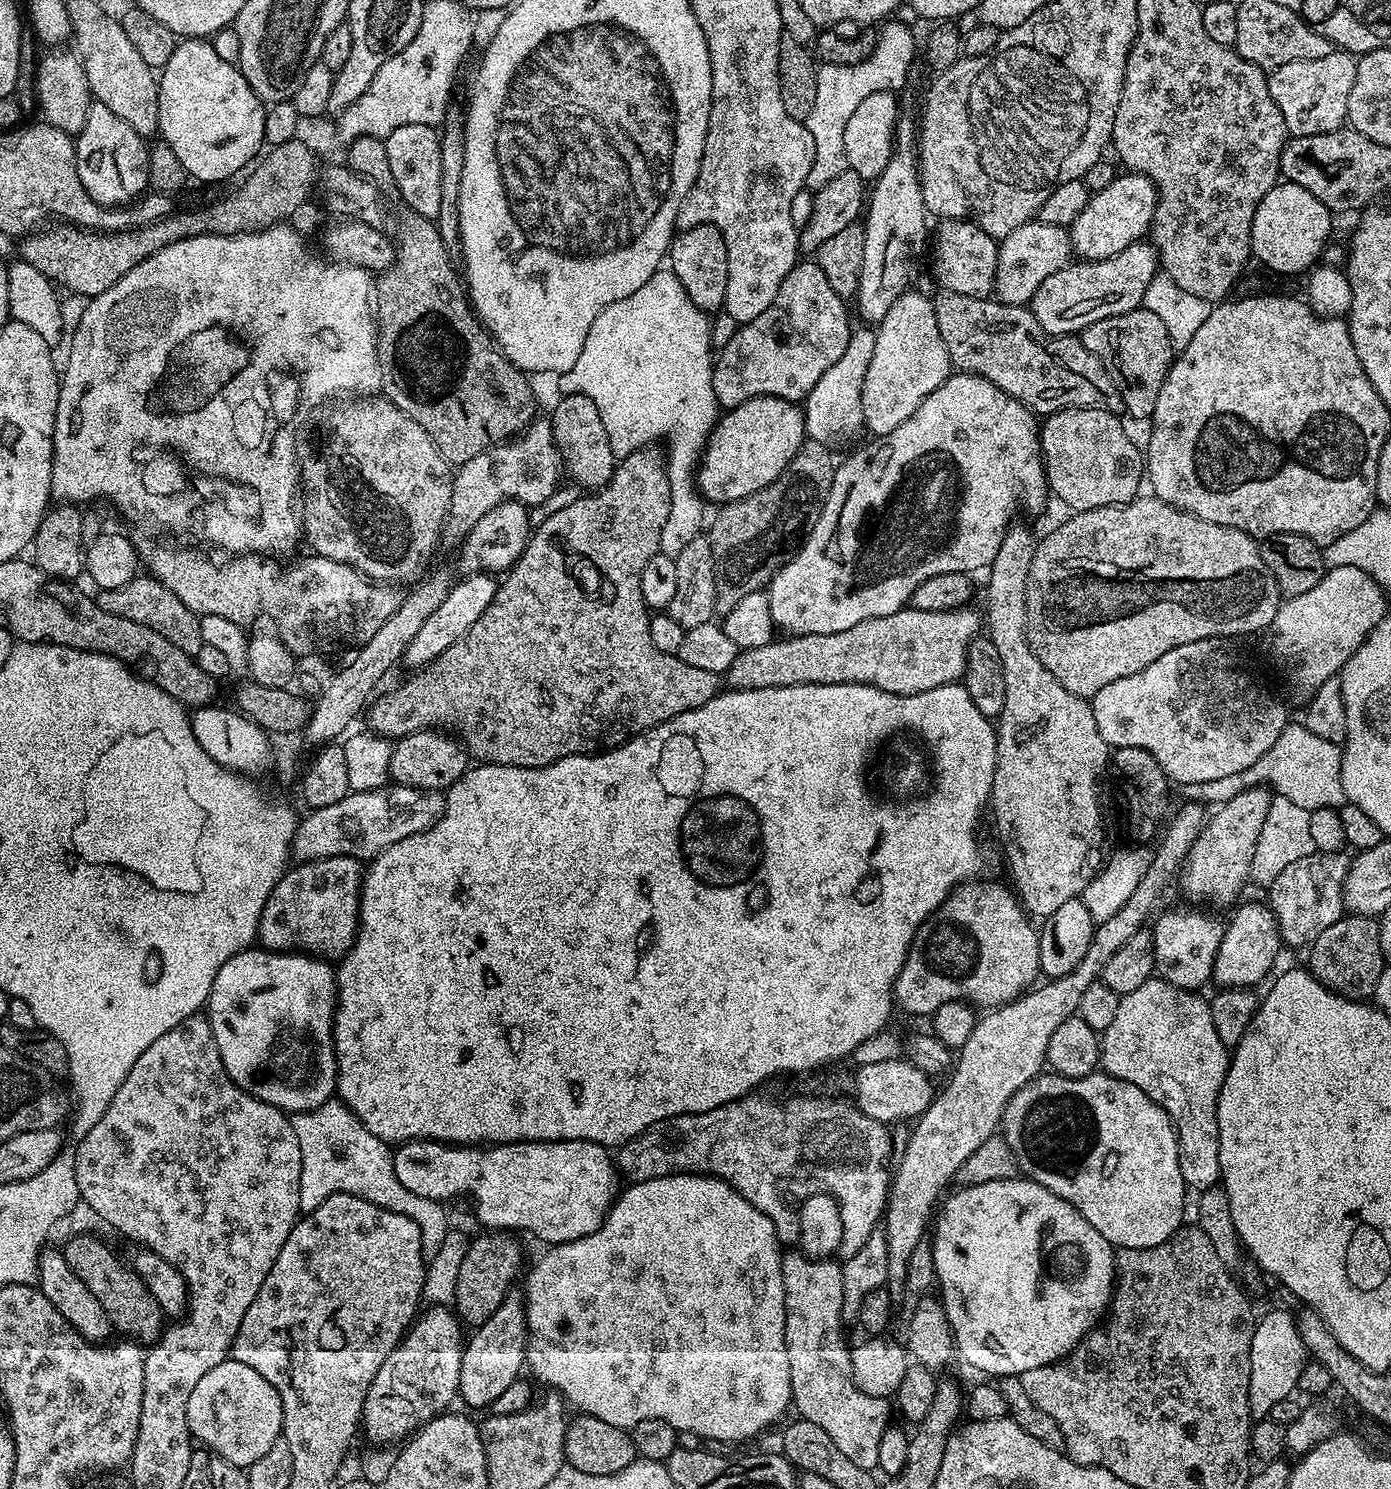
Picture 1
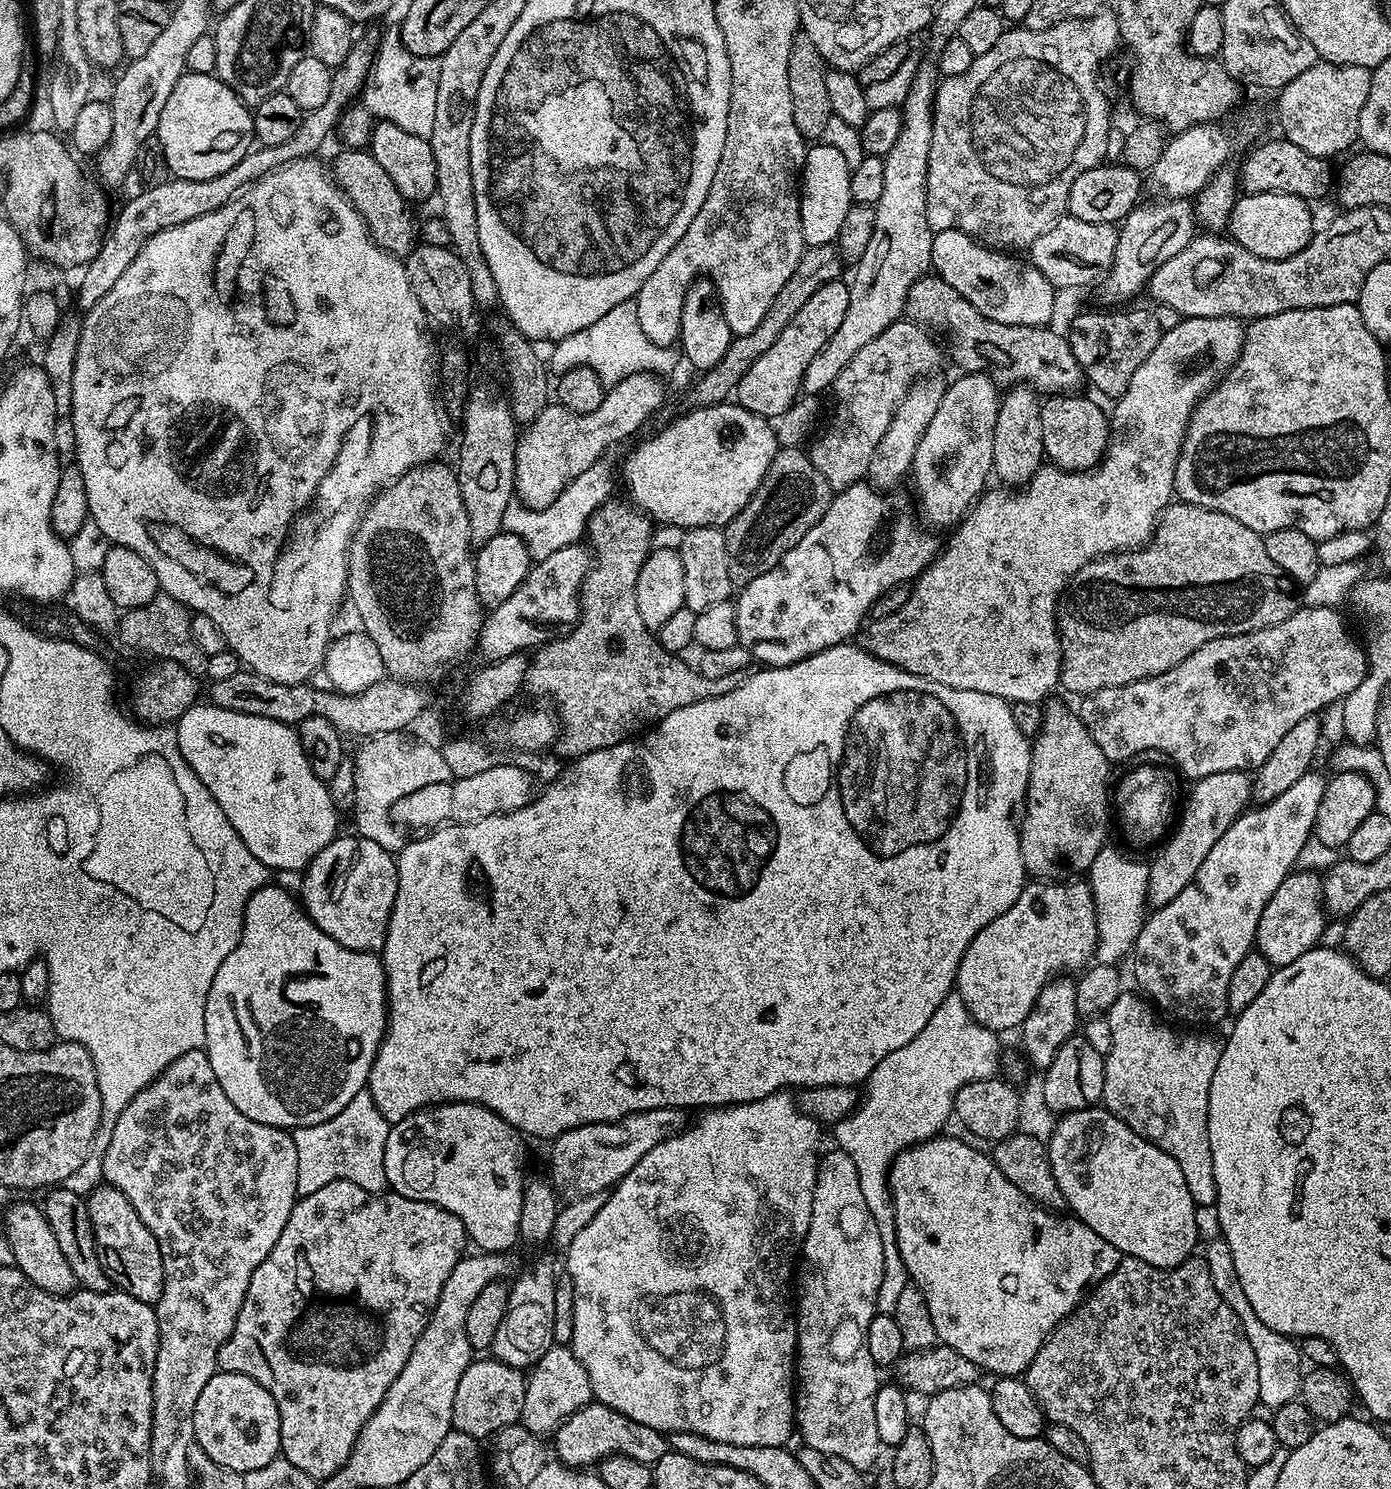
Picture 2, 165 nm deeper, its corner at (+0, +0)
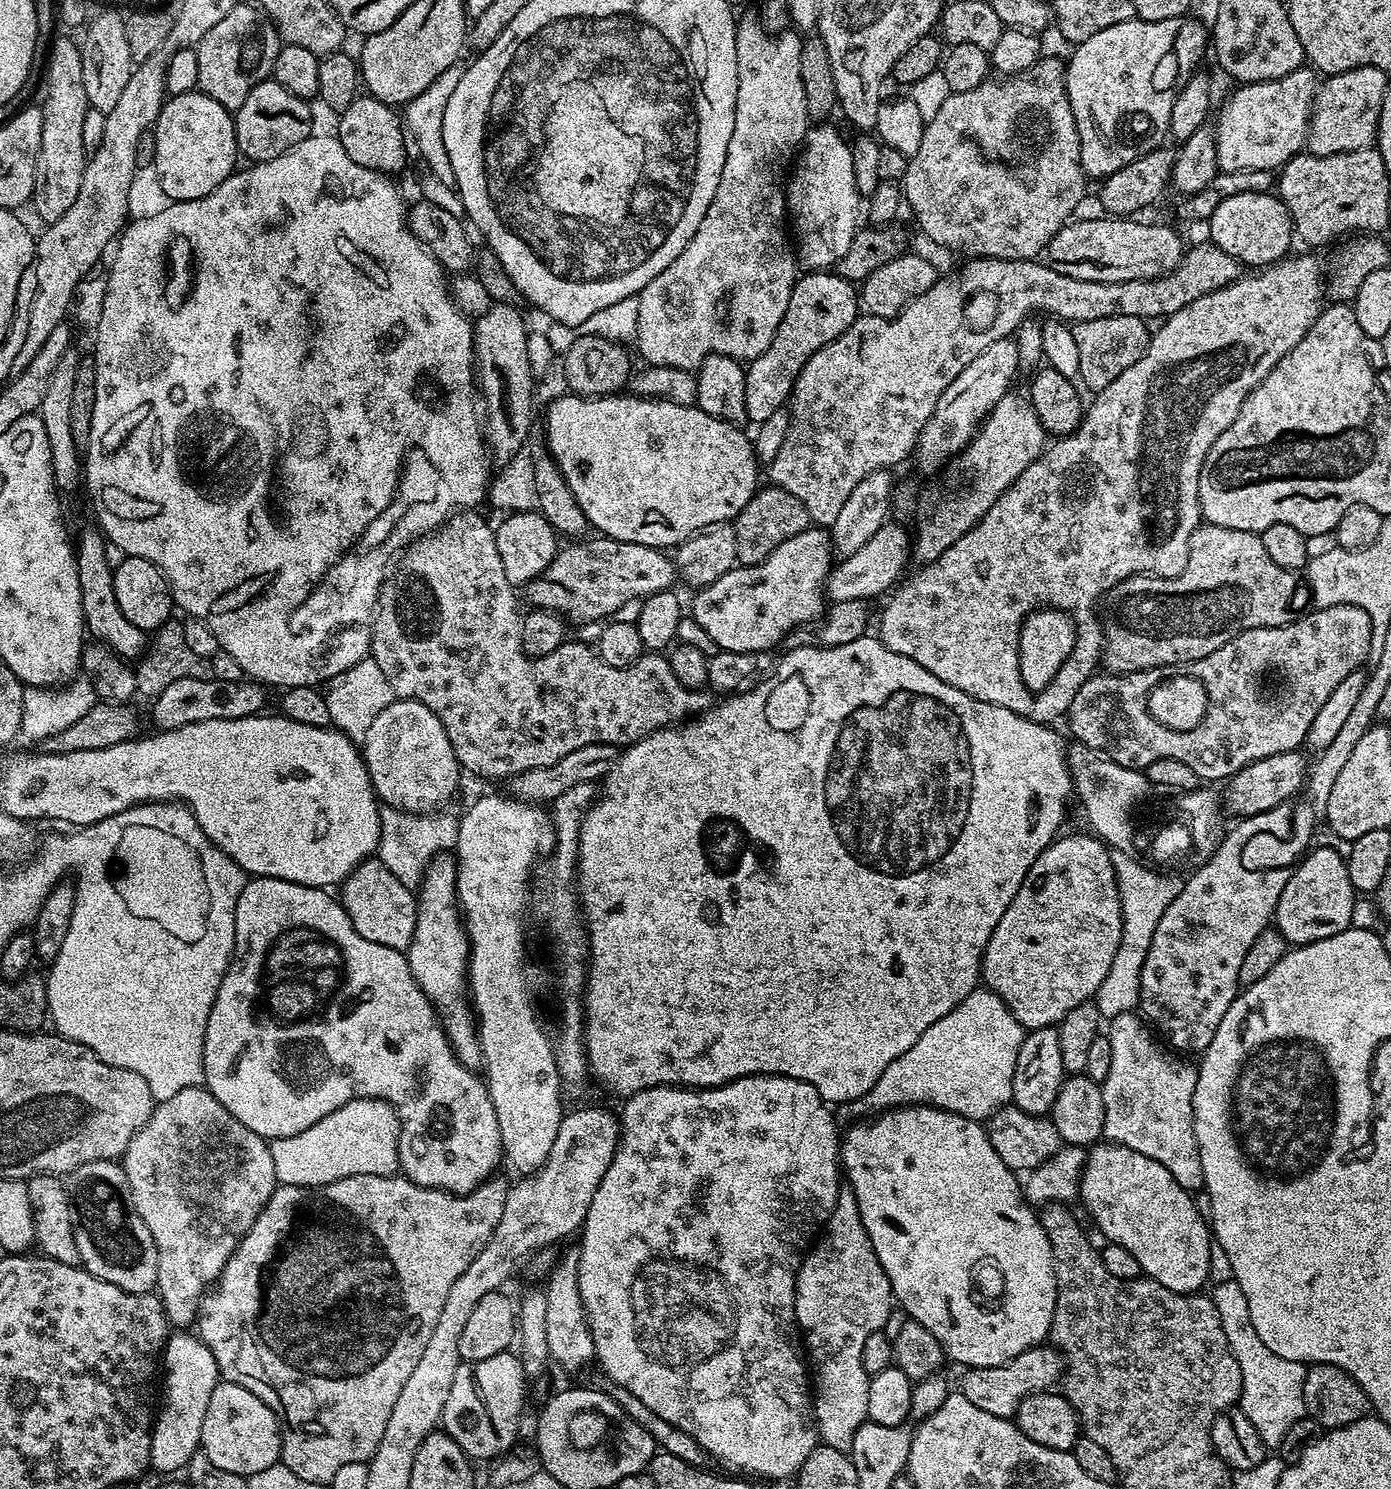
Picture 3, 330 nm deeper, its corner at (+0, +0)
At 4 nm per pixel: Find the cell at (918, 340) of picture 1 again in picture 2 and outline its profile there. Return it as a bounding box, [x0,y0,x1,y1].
[867,378,945,490]

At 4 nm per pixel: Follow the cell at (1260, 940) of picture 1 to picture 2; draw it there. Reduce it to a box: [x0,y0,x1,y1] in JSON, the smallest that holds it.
[1255,870,1325,969]

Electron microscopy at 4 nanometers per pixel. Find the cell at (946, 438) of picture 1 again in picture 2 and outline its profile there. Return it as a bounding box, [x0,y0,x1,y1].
[734,482,938,668]

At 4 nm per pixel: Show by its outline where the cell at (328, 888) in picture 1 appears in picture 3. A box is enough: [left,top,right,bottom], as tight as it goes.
[338,858,417,952]

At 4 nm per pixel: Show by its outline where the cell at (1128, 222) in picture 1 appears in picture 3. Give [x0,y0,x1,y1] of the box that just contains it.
[1214,66,1317,172]

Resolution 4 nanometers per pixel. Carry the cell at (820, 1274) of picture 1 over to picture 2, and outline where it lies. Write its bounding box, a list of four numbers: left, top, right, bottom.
[794,1147,884,1473]

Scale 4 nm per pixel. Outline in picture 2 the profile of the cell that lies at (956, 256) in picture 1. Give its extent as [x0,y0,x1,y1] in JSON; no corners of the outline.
[931,228,1056,327]

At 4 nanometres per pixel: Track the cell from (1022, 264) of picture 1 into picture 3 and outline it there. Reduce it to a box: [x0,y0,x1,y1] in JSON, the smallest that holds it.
[1046,218,1186,282]

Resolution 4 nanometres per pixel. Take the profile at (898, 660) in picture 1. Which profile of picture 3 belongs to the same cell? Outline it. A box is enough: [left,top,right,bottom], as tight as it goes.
[882,254,1326,725]

